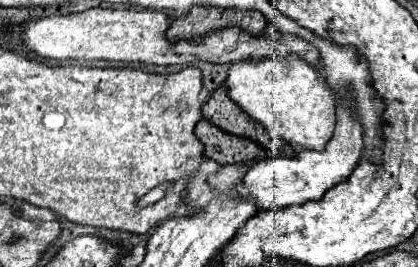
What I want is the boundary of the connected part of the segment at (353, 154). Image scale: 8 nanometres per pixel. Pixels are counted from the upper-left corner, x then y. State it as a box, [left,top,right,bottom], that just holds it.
[233,103,363,209]

